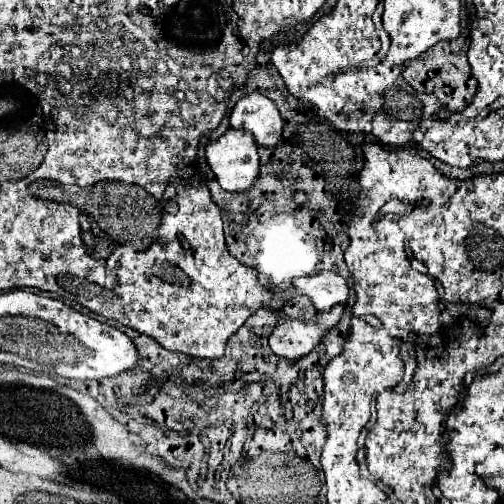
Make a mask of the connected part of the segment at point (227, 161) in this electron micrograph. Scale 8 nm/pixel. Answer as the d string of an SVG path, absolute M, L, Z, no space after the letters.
M230 128L216 142L206 146L206 158L226 192L248 192L260 176L258 150L252 134Z

